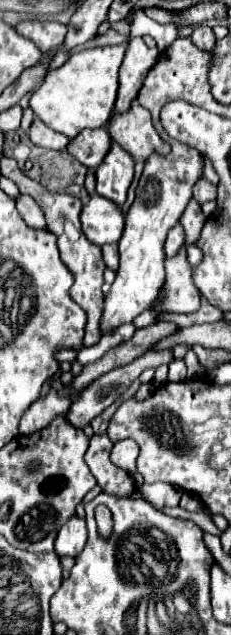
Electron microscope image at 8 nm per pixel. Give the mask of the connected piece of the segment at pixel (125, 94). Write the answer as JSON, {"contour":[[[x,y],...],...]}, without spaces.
{"contour":[[[131,38],[121,70],[119,70],[119,94],[115,102],[115,112],[125,112],[131,100],[137,96],[147,70],[157,62],[157,48],[147,48],[141,38]]]}

